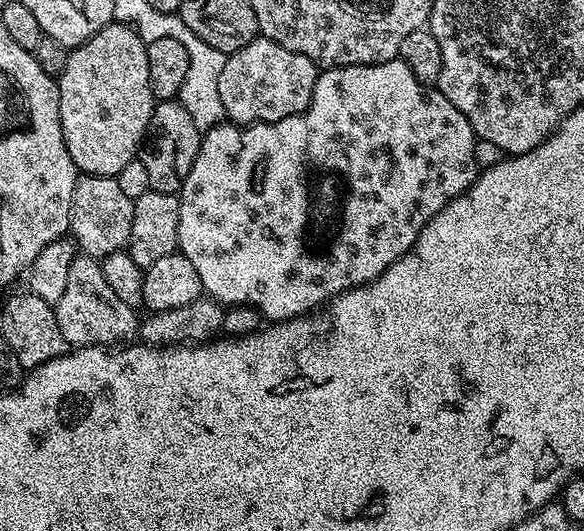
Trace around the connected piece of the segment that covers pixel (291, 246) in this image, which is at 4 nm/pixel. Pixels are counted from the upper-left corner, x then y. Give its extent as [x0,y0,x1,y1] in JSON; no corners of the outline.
[177,58,480,321]

